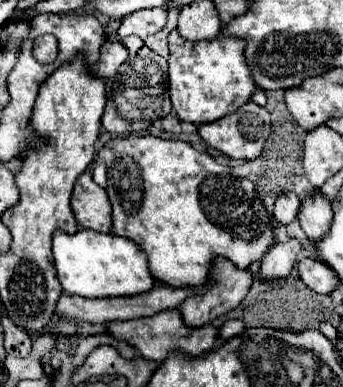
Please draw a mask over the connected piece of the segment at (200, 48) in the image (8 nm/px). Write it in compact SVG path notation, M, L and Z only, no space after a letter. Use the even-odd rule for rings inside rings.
M177 31L169 35L169 97L179 121L203 125L237 111L257 89L245 65L245 41L219 35L213 41L185 41Z

